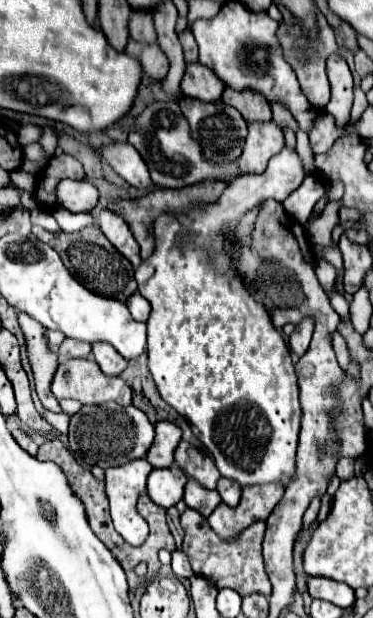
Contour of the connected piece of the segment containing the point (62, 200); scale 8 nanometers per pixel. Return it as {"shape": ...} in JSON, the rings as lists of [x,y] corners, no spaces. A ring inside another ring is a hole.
{"shape":[[[64,179],[58,185],[58,205],[72,211],[92,211],[98,205],[100,193],[90,181],[74,181],[74,179]]]}

